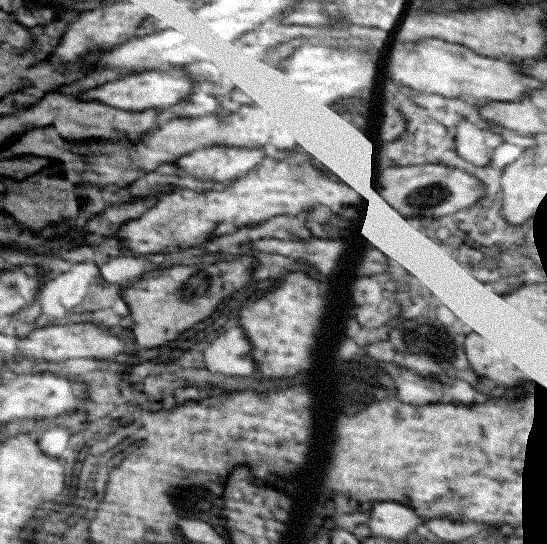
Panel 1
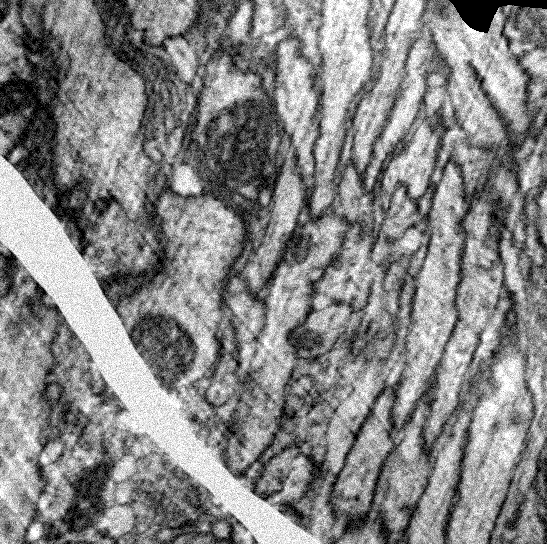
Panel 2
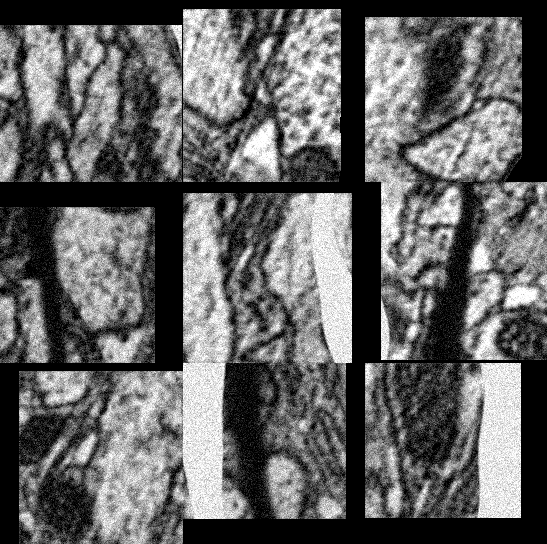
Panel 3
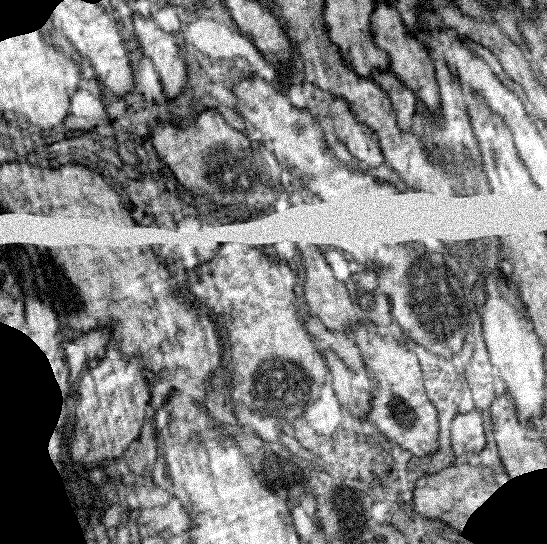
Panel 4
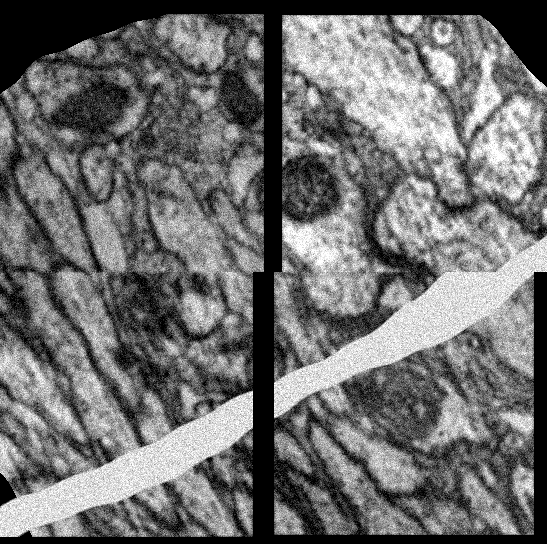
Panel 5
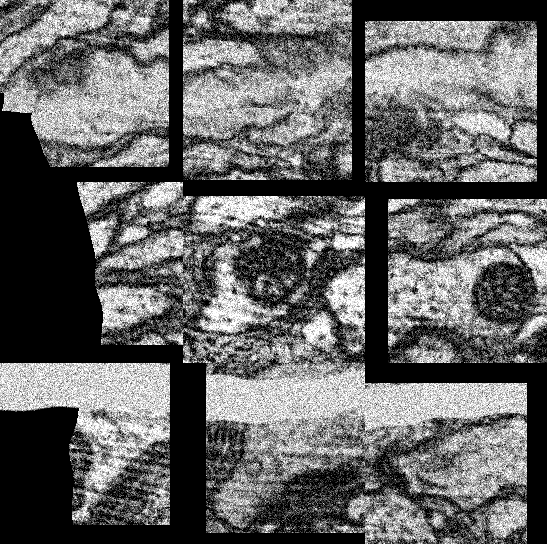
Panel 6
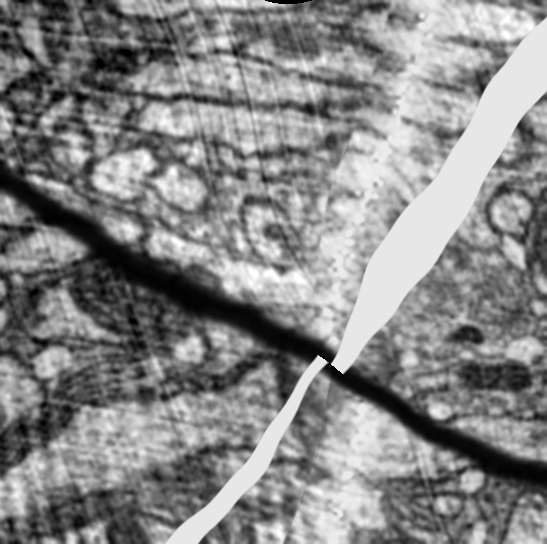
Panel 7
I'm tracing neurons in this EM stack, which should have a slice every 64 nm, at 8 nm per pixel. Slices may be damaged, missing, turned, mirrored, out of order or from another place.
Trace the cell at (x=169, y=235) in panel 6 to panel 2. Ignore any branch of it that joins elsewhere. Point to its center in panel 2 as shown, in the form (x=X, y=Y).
(x=268, y=11)

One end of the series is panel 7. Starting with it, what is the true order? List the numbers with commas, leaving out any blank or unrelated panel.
7, 2, 5, 6, 4, 1, 3

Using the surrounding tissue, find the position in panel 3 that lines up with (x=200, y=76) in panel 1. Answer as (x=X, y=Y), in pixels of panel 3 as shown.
(x=248, y=343)

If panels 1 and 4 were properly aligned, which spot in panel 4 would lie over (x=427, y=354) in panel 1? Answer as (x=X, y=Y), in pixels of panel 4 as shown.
(x=339, y=517)

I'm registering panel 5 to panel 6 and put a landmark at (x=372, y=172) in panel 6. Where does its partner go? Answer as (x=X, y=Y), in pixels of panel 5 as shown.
(x=216, y=335)

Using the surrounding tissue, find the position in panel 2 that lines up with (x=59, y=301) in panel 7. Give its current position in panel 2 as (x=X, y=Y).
(x=242, y=75)

